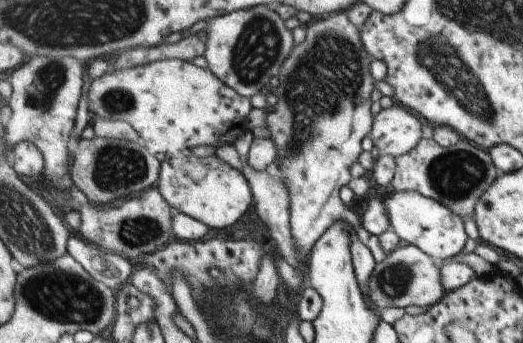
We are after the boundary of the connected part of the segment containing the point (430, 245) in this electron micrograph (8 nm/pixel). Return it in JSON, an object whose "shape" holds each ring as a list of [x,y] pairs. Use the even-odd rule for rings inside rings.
{"shape":[[[406,191],[391,193],[384,199],[387,213],[397,235],[409,244],[420,247],[432,258],[453,259],[468,243],[468,233],[464,229],[464,221],[446,205],[438,200],[429,199],[419,192]]]}

